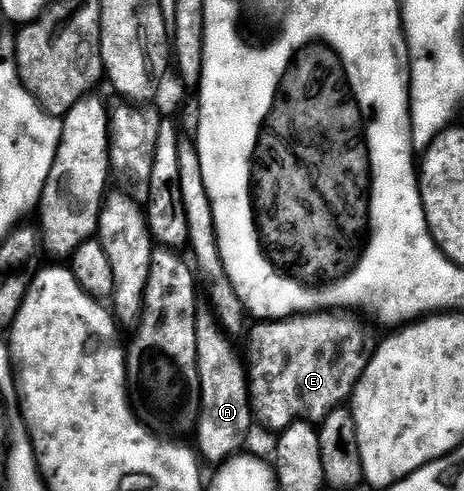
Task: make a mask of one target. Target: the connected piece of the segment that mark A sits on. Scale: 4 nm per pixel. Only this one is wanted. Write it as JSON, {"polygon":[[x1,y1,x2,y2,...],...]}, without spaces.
{"polygon":[[204,317,196,320,198,341,198,377,200,378,200,417,196,420,194,438,198,454,205,464,235,460,245,450,248,430,254,423,254,406,250,394,250,379,228,345,227,336,219,324]]}

